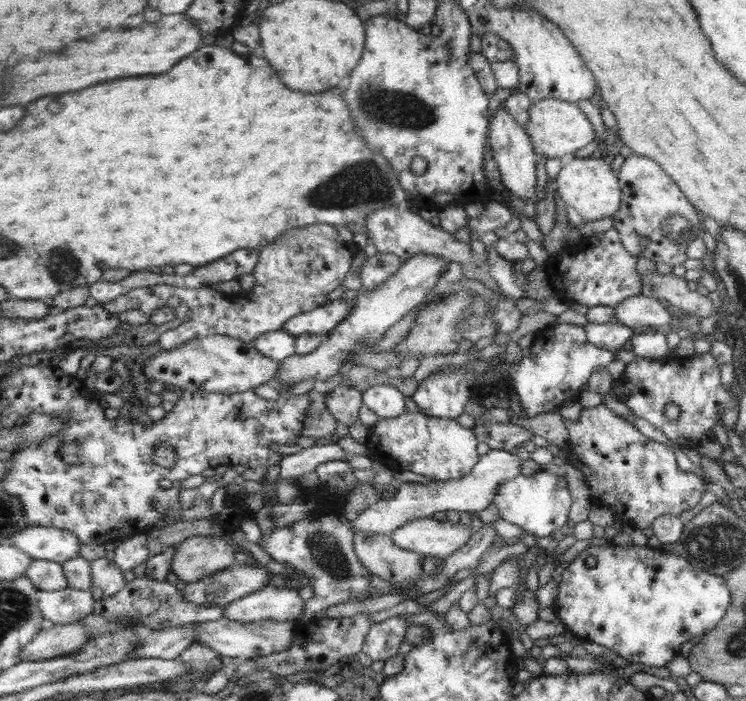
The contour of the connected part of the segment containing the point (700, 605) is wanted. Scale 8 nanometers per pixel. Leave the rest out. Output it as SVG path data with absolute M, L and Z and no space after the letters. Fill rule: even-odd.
M599 542L595 546L587 546L563 568L554 611L561 628L569 629L577 643L595 642L613 650L613 654L623 657L629 664L647 669L665 666L678 654L683 642L711 630L723 616L730 600L724 577L695 568L675 553L648 545L622 548ZM587 556L595 557L593 567L585 566Z

